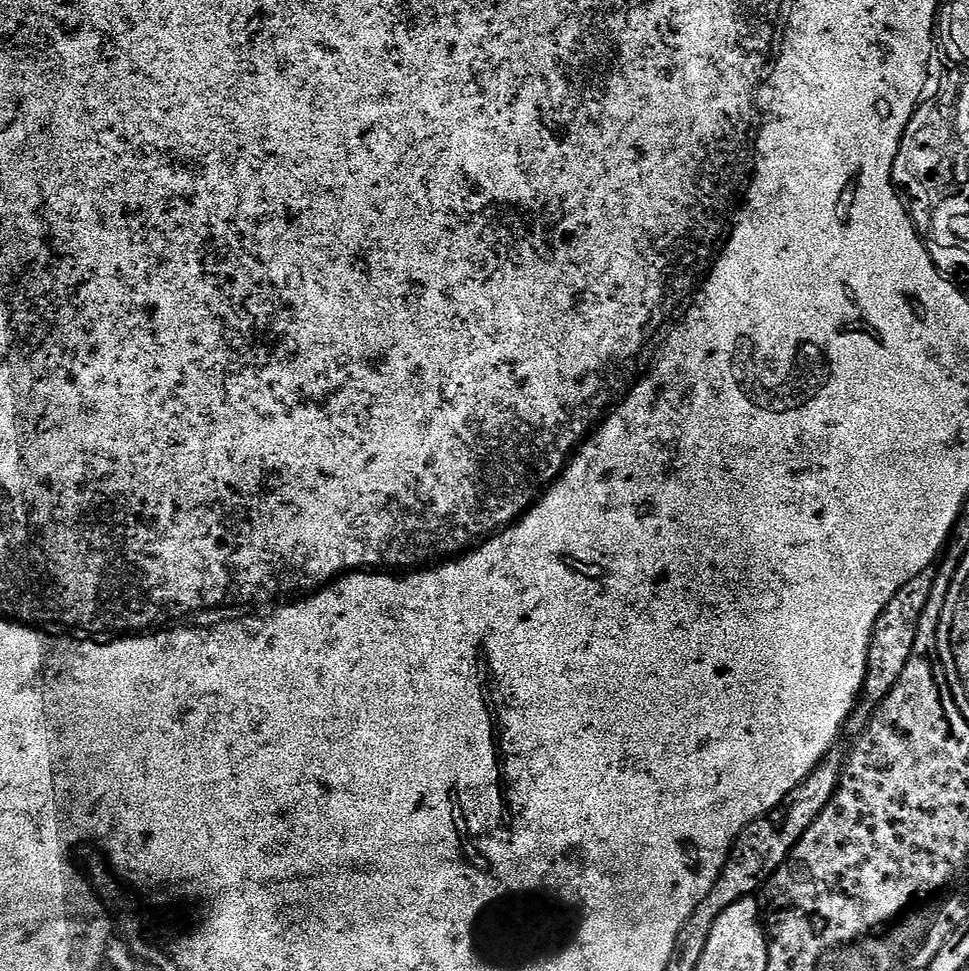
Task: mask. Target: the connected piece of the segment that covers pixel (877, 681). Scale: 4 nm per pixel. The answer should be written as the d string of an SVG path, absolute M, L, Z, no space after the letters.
M929 570L910 578L890 602L878 614L878 622L874 622L874 630L868 647L868 665L864 675L864 690L848 717L847 731L852 734L863 732L868 721L876 712L876 707L890 694L890 690L898 682L902 670L906 670L906 662L910 662L910 650L914 650L914 634L918 630L918 618L926 608L926 598L930 598L930 590L936 577L935 571Z

